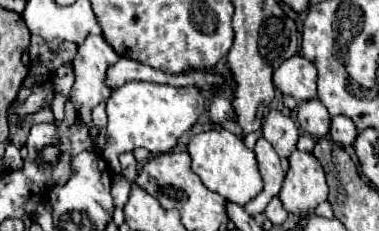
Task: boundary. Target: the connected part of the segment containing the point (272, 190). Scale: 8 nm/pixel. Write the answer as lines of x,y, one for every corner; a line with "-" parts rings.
259,137
257,143
255,143
255,157
257,157
259,171
263,175
265,187
263,187
263,191
255,199
251,199
245,205
245,211
249,215
257,215
257,213
265,211
267,203
279,193
279,189
283,185
283,177
285,177
285,171
281,169
281,163
279,163
279,157
277,157
275,149
263,137

